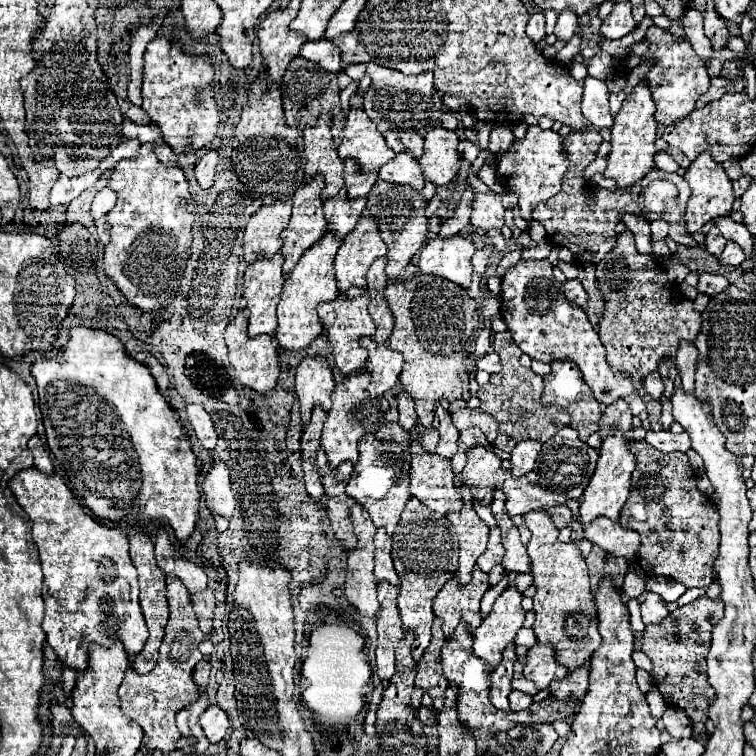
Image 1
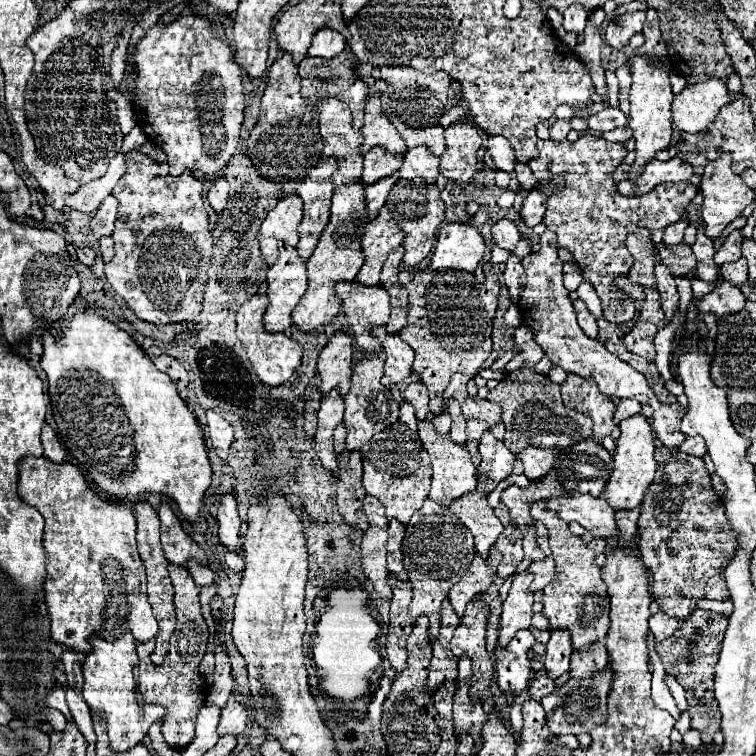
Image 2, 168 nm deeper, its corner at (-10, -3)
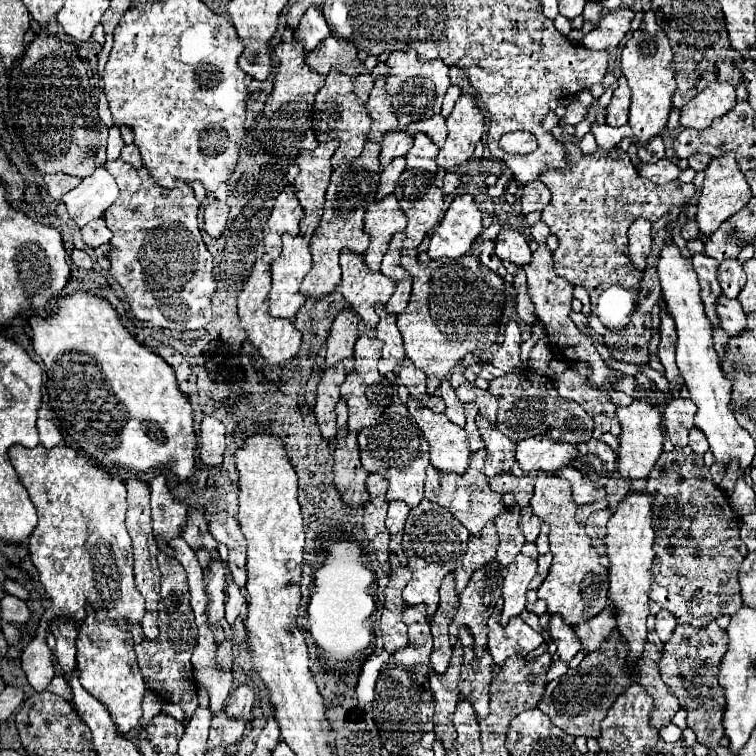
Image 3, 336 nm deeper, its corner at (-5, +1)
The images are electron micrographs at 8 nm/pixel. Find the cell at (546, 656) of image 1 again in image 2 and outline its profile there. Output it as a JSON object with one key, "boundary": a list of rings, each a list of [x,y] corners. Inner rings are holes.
{"boundary":[[[552,631],[548,641],[548,651],[544,657],[546,675],[550,679],[558,679],[560,675],[570,671],[570,655],[572,655],[572,641],[568,631]]]}

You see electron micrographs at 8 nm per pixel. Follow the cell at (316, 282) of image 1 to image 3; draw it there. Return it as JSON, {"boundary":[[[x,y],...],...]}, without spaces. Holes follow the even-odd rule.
{"boundary":[[[365,143],[363,153],[353,163],[341,165],[333,171],[329,189],[327,189],[327,197],[325,197],[321,223],[315,229],[311,243],[309,243],[313,265],[301,283],[301,295],[305,299],[321,299],[325,295],[331,295],[337,289],[337,285],[341,283],[339,253],[343,249],[349,249],[357,255],[363,255],[367,251],[369,237],[363,231],[363,215],[375,199],[379,175],[381,175],[379,143]]]}

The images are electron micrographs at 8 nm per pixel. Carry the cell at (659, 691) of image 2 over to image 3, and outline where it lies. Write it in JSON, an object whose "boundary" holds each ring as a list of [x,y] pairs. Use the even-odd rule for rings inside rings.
{"boundary":[[[669,721],[667,725],[663,725],[659,729],[659,737],[665,741],[665,743],[675,743],[681,739],[681,729],[677,725],[673,725],[673,721]]]}

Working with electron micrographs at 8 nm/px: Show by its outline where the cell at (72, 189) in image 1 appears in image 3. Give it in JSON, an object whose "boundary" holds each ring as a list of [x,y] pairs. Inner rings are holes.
{"boundary":[[[97,167],[97,171],[81,181],[75,189],[65,193],[61,201],[67,205],[71,219],[79,227],[85,227],[91,219],[105,213],[105,209],[117,199],[115,179],[105,167]]]}

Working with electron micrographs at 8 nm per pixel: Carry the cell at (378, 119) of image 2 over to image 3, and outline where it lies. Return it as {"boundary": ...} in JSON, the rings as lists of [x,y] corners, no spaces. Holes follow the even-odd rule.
{"boundary":[[[385,77],[375,79],[375,87],[373,87],[365,107],[367,107],[367,111],[369,111],[371,119],[373,119],[371,131],[367,135],[369,141],[381,143],[381,139],[383,139],[383,135],[387,131],[397,131],[399,129],[395,113],[391,111],[391,99],[389,99],[389,95],[385,91]]]}

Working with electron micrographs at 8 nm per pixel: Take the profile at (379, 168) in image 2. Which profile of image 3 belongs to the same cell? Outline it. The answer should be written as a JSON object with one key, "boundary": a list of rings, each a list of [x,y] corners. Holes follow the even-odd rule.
{"boundary":[[[401,129],[401,131],[389,131],[389,133],[383,137],[383,143],[381,143],[379,165],[385,167],[391,159],[403,157],[403,155],[411,149],[411,143],[413,143],[413,137],[409,137],[403,129]]]}

